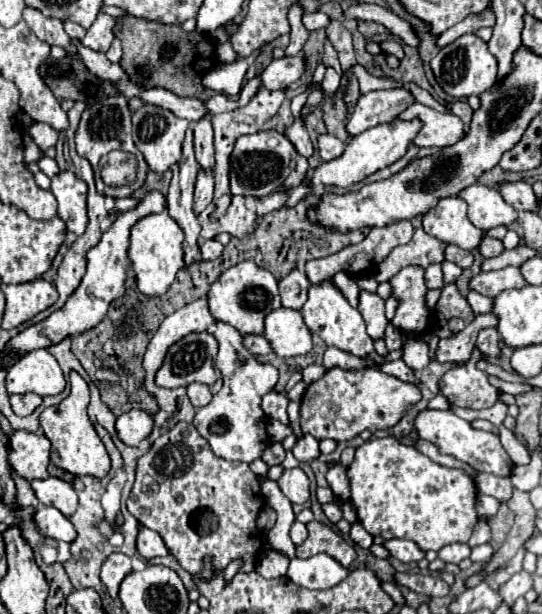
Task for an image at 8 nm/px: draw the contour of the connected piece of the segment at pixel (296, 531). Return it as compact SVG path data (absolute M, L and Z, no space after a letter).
M294 520L292 528L290 528L290 538L292 538L292 542L294 542L296 546L300 546L300 544L302 544L302 542L308 538L308 530L306 530L306 524L302 524L302 522Z

